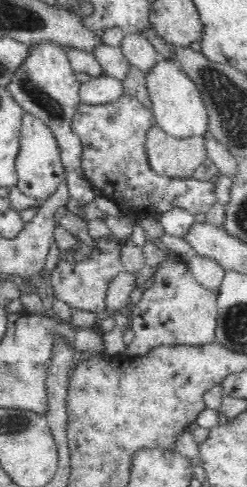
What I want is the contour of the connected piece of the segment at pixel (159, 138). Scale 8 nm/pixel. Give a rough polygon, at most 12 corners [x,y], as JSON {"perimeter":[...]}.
{"perimeter":[[157,125],[143,147],[149,167],[186,179],[209,162],[203,136],[177,138]]}

